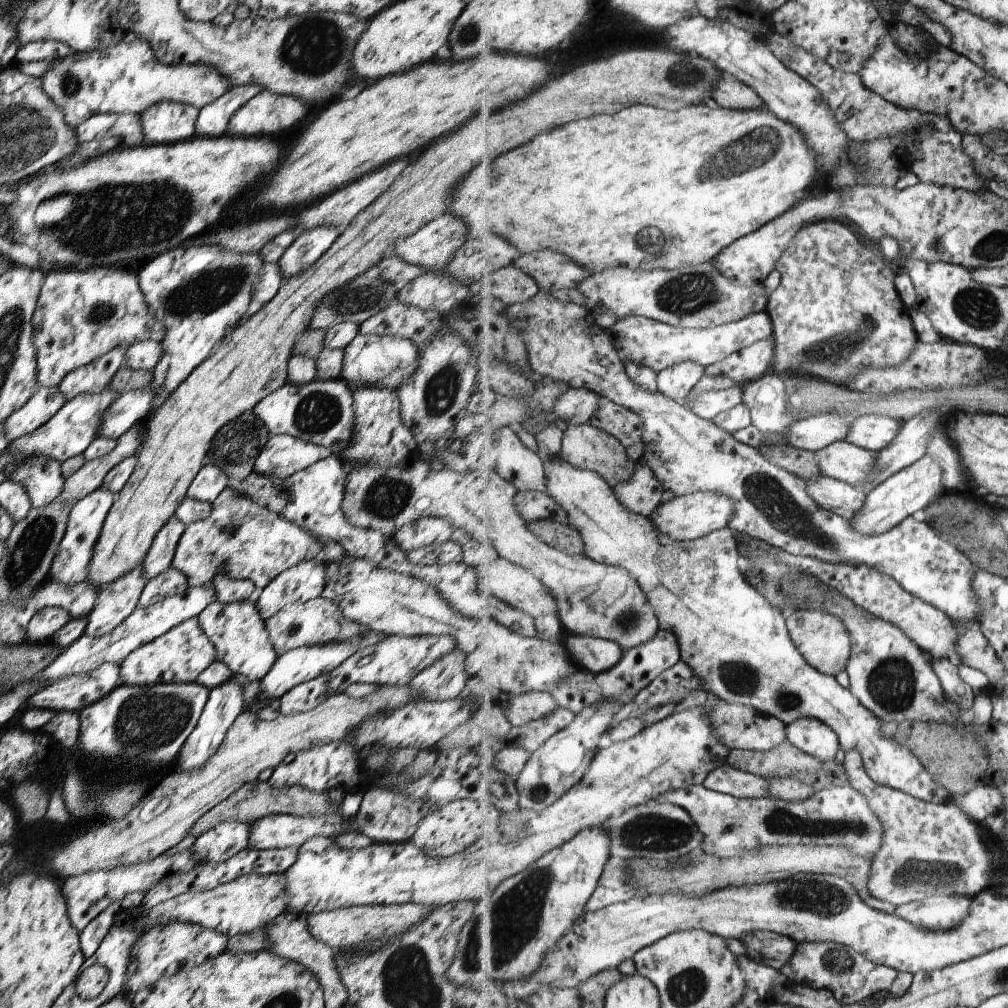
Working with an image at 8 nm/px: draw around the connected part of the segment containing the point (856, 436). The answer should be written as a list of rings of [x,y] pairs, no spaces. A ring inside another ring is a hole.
[[[874,412],[863,413],[853,419],[846,440],[878,453],[896,440],[904,422],[893,416],[877,415]]]

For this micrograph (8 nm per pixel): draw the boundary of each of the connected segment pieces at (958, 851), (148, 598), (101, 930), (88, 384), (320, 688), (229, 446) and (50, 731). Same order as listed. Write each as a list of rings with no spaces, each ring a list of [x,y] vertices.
[[[849,751],[845,754],[845,761],[843,763],[848,774],[848,782],[851,786],[855,787],[861,794],[864,794],[868,800],[869,806],[873,809],[873,812],[880,818],[881,824],[884,828],[884,835],[882,838],[882,845],[878,852],[876,859],[874,860],[873,872],[868,887],[873,896],[878,899],[892,902],[896,907],[910,903],[911,901],[924,901],[929,897],[935,895],[961,895],[974,898],[979,893],[991,889],[991,880],[993,880],[993,869],[998,867],[993,866],[993,854],[991,850],[987,848],[985,840],[983,840],[983,834],[981,834],[981,826],[977,824],[975,819],[972,819],[964,810],[961,810],[953,801],[945,803],[929,803],[927,801],[915,798],[913,795],[907,794],[905,791],[900,791],[891,787],[881,786],[877,784],[866,772],[864,767],[864,760],[861,758],[859,751]]]
[[[169,566],[156,577],[147,580],[136,606],[141,608],[151,606],[165,597],[184,591],[186,587],[185,575]]]
[[[115,901],[108,904],[99,914],[96,914],[89,923],[78,933],[78,941],[81,954],[89,958],[99,943],[103,940],[113,922],[115,912],[119,910],[120,902]]]
[[[119,347],[69,371],[59,382],[57,390],[66,401],[80,394],[97,394],[107,388],[117,369],[123,366],[124,350]]]
[[[325,673],[297,684],[277,699],[277,711],[283,716],[289,716],[311,710],[330,696],[327,683],[328,673]]]
[[[251,410],[242,412],[237,418],[226,422],[214,434],[206,461],[215,465],[227,477],[226,486],[234,489],[252,472],[253,463],[265,441],[269,439],[267,429]]]
[[[61,711],[53,716],[47,724],[40,729],[47,733],[59,747],[74,749],[79,736],[78,713]]]

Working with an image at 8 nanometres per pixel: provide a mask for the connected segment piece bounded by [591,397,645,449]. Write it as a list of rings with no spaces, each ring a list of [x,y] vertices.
[[[605,397],[600,398],[600,408],[592,416],[591,423],[616,436],[626,449],[645,440],[644,418],[629,407]]]

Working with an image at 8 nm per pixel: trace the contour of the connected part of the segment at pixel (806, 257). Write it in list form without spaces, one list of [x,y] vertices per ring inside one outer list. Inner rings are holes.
[[[831,218],[803,226],[800,231],[796,232],[788,249],[777,261],[776,270],[781,274],[781,281],[779,286],[769,296],[766,306],[766,311],[772,318],[774,326],[773,337],[776,340],[772,372],[783,376],[787,374],[813,375],[814,377],[823,377],[846,386],[849,381],[855,380],[860,370],[900,365],[903,361],[908,360],[912,350],[915,349],[918,341],[917,332],[913,328],[908,308],[903,304],[903,300],[901,300],[901,296],[897,292],[897,286],[895,286],[896,267],[884,260],[877,245],[872,244],[862,233],[857,234],[854,225],[849,222]]]

